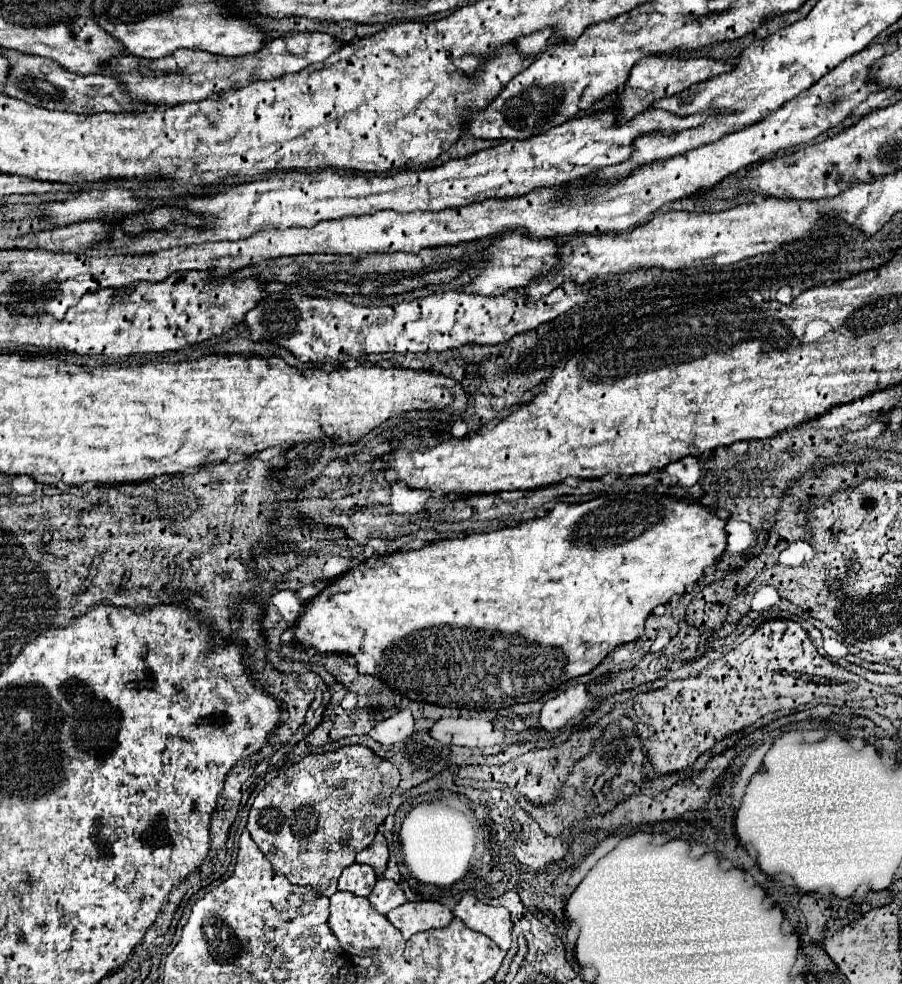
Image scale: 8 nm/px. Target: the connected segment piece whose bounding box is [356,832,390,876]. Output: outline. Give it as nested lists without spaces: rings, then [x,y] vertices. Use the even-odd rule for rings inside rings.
[[[378,832],[376,838],[374,838],[374,842],[372,842],[368,848],[364,848],[362,852],[356,854],[356,862],[358,862],[358,864],[368,864],[368,866],[372,866],[374,872],[376,872],[378,876],[382,876],[384,870],[386,870],[386,864],[388,864],[388,856],[390,856],[390,852],[388,852],[386,838]]]

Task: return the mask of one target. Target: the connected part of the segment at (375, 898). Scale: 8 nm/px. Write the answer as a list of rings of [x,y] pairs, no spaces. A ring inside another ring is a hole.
[[[380,878],[372,890],[372,894],[368,896],[370,904],[380,912],[380,914],[388,914],[392,908],[398,908],[406,902],[404,892],[400,890],[400,886],[394,880],[386,880]]]

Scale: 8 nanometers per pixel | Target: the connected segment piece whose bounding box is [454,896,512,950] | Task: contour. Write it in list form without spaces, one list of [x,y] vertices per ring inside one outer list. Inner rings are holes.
[[[464,896],[454,908],[454,916],[458,916],[468,928],[492,938],[502,950],[510,948],[512,920],[506,908],[488,906],[474,896]]]

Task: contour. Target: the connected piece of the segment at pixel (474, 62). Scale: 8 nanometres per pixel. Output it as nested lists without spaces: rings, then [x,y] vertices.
[[[462,56],[462,58],[458,58],[458,68],[460,68],[464,74],[472,76],[472,72],[478,68],[480,62],[482,62],[482,58],[476,58],[476,56]]]

